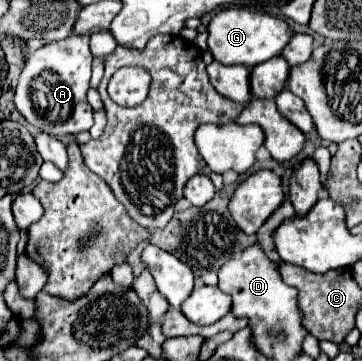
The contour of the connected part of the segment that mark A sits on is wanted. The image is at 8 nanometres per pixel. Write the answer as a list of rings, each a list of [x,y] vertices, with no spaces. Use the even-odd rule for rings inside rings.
[[[70,35],[68,39],[48,43],[30,53],[16,87],[16,109],[30,125],[42,133],[48,133],[50,137],[78,135],[88,131],[92,127],[92,107],[86,99],[90,89],[90,65],[92,53],[86,35]]]

